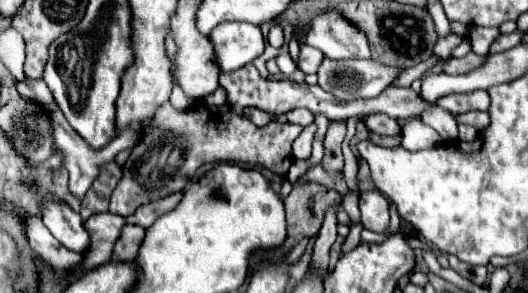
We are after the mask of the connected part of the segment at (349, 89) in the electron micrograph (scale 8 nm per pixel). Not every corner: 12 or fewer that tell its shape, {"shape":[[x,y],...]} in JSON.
{"shape":[[331,61],[319,85],[343,101],[377,97],[405,69]]}

